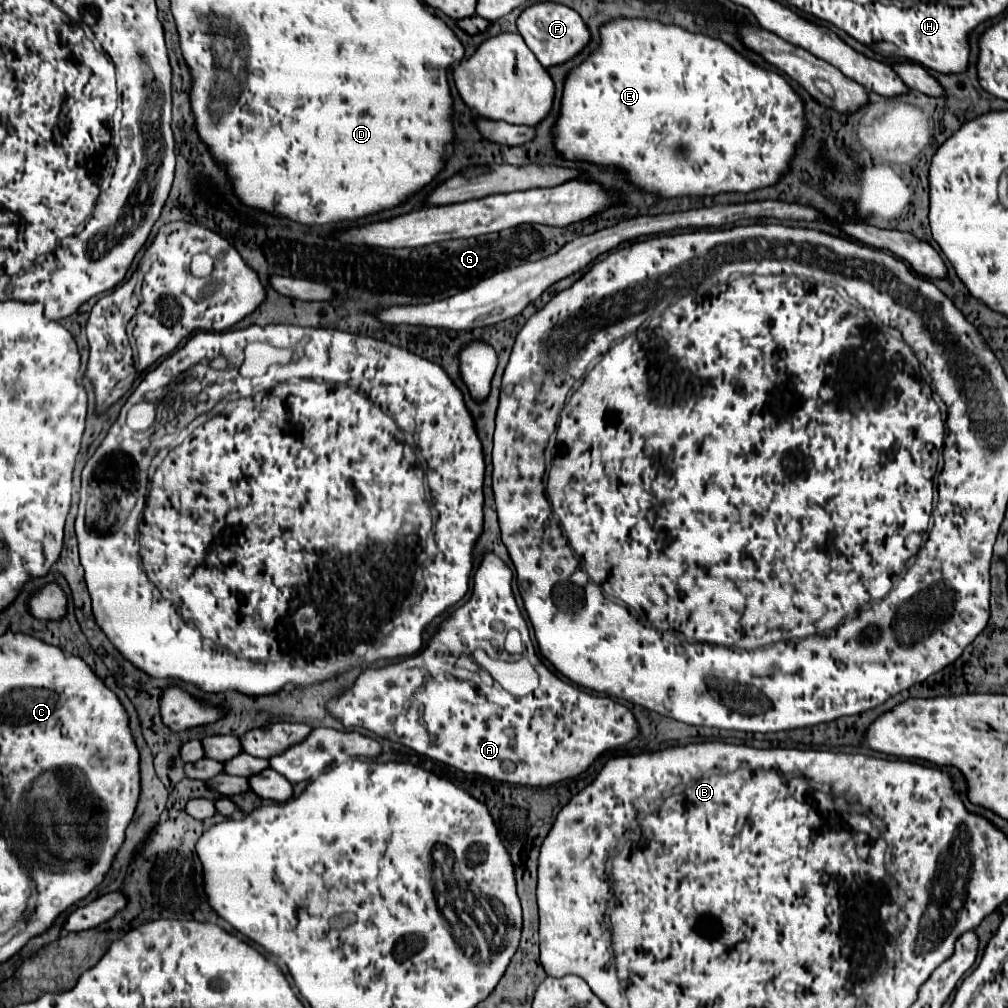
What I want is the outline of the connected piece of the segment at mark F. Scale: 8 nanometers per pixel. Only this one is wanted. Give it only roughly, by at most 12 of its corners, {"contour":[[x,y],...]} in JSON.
{"contour":[[532,4],[516,20],[544,68],[570,60],[590,40],[580,14]]}

